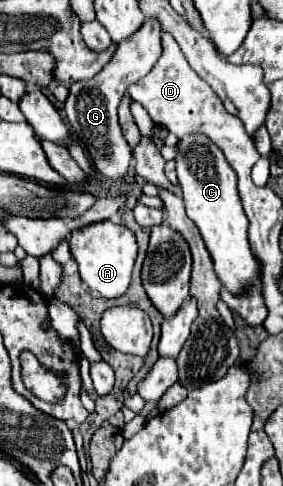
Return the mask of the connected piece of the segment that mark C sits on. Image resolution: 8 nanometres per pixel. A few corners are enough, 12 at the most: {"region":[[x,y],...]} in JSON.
{"region":[[205,134],[177,142],[187,216],[223,286],[257,284],[237,176]]}

